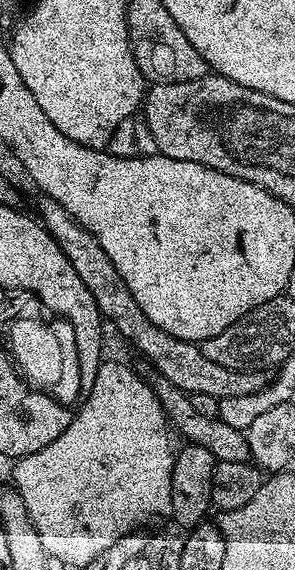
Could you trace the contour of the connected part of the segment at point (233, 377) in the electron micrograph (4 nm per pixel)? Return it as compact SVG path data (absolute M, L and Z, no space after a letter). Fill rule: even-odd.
M42 196L39 201L38 208L42 211L42 216L40 215L42 227L58 243L60 250L64 250L80 282L88 286L88 294L92 294L103 321L108 322L109 327L111 324L155 368L153 371L157 375L168 378L168 382L172 382L172 386L176 386L182 392L212 394L212 398L217 400L254 394L256 390L260 390L268 383L266 372L228 370L228 366L219 366L217 362L212 362L212 358L205 356L195 341L172 338L172 334L160 330L160 326L152 326L144 310L136 306L136 298L132 298L132 290L124 286L124 278L120 278L116 266L112 266L112 258L104 254L104 246L100 246L100 242L96 242L96 238L88 234L88 230L84 230L84 226L80 226L80 222L76 222L76 218L72 218L72 214L64 210L64 206L60 206L60 202L47 196Z

